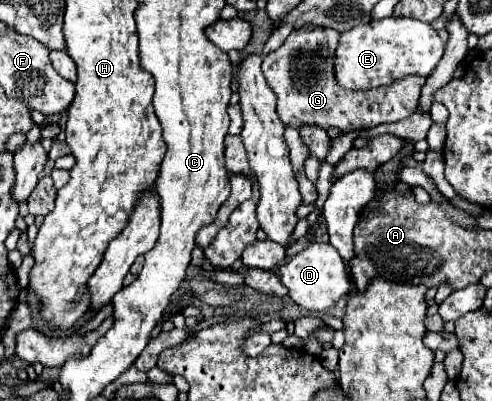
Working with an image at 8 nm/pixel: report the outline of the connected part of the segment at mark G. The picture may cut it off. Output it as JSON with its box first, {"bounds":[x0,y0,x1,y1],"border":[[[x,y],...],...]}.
{"bounds":[263,27,425,133],"border":[[[301,27],[291,31],[285,43],[265,55],[263,73],[277,95],[277,115],[287,127],[301,129],[303,125],[317,125],[321,129],[337,127],[343,133],[369,129],[381,123],[393,123],[409,117],[417,103],[425,77],[405,77],[389,87],[367,91],[352,91],[335,83],[335,49],[327,41],[321,27]]]}

